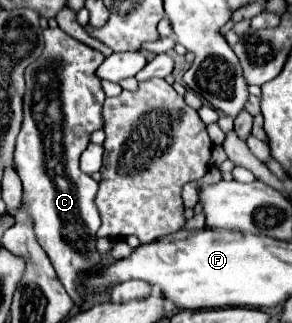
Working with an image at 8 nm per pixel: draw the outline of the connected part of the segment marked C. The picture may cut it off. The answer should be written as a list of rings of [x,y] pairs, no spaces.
[[[60,28],[44,30],[44,52],[42,56],[30,64],[24,72],[26,78],[26,94],[24,94],[24,122],[20,136],[16,140],[16,172],[24,184],[22,206],[34,218],[34,232],[38,236],[38,244],[48,254],[60,282],[64,284],[66,292],[74,300],[74,304],[82,306],[82,276],[92,274],[94,270],[102,268],[102,256],[96,250],[96,230],[100,228],[100,214],[94,204],[94,196],[98,192],[98,182],[92,180],[88,174],[80,170],[80,154],[86,150],[90,136],[94,130],[102,128],[102,104],[104,104],[104,90],[100,80],[96,80],[96,68],[102,64],[104,56],[100,52],[92,52],[86,44],[72,40]]]

